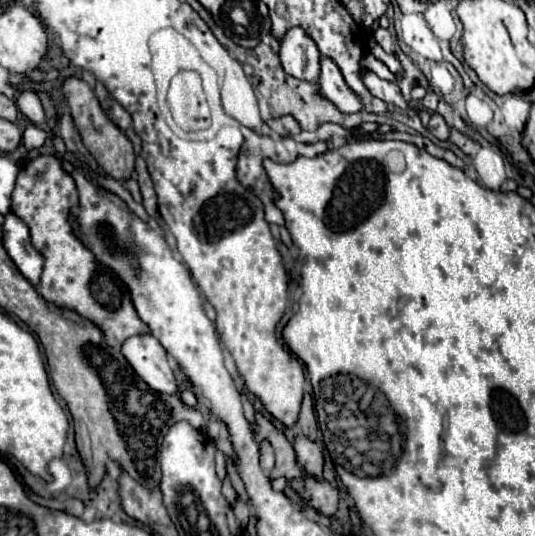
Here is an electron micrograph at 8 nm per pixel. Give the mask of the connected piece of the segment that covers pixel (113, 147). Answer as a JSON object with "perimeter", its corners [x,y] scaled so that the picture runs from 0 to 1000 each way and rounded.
{"perimeter":[[[131,144],[120,155],[120,177],[131,200],[131,211],[138,218],[138,233],[157,263],[157,271],[164,274],[164,282],[176,289],[176,297],[183,300],[183,308],[213,334],[221,338],[236,338],[247,330],[250,323],[250,304],[254,304],[254,289],[247,278],[243,259],[228,248],[228,241],[221,241],[221,233],[213,233],[206,226],[206,218],[194,211],[194,203],[187,200],[176,170],[168,166],[168,159],[146,144]]]}

